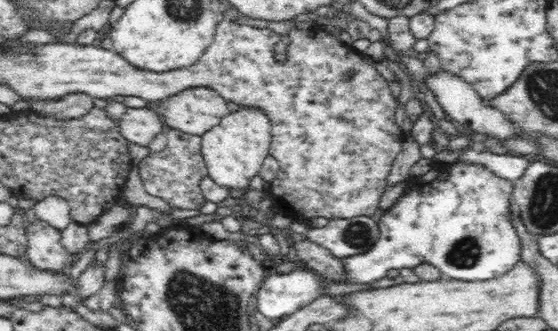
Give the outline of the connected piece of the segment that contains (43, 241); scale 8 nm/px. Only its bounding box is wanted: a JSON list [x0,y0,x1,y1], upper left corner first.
[25,218,69,273]

